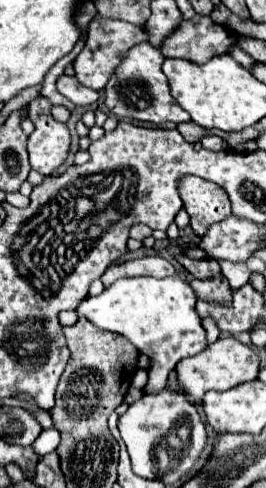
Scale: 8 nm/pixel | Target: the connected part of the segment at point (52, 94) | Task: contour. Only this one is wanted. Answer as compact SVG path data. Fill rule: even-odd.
M85 40L83 42L77 42L77 46L71 50L71 54L67 54L63 60L59 60L49 72L47 72L45 76L45 82L43 82L43 96L49 100L49 102L53 102L53 106L62 105L67 107L70 111L73 111L75 105L69 101L66 97L61 95L56 88L57 78L63 74L63 70L65 70L65 66L67 64L71 64L75 58L77 58L77 54L81 52L81 48L83 48L83 44L85 44Z

